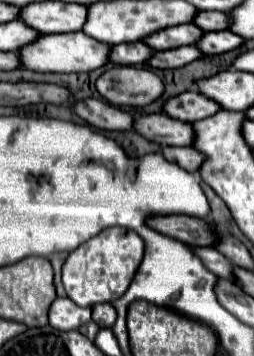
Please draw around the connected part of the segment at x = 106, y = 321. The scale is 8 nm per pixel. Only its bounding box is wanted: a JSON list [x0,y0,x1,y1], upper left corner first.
[92,305,116,327]

